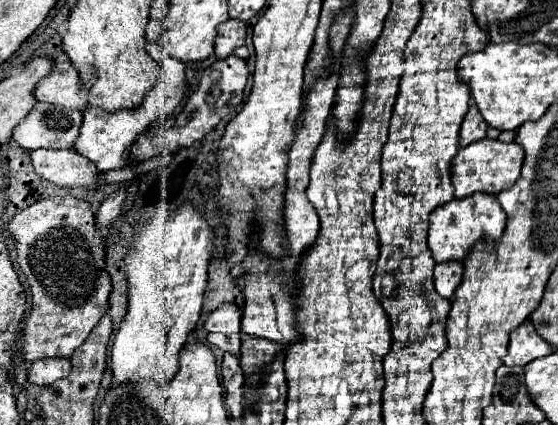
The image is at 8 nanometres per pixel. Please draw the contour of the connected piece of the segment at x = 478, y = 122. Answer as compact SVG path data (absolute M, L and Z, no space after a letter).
M471 100L469 112L465 114L463 124L461 124L461 130L459 130L459 146L465 148L465 146L469 146L469 144L475 142L475 140L485 138L485 136L487 136L485 132L487 132L487 122L485 122L483 116L479 114L475 102Z

